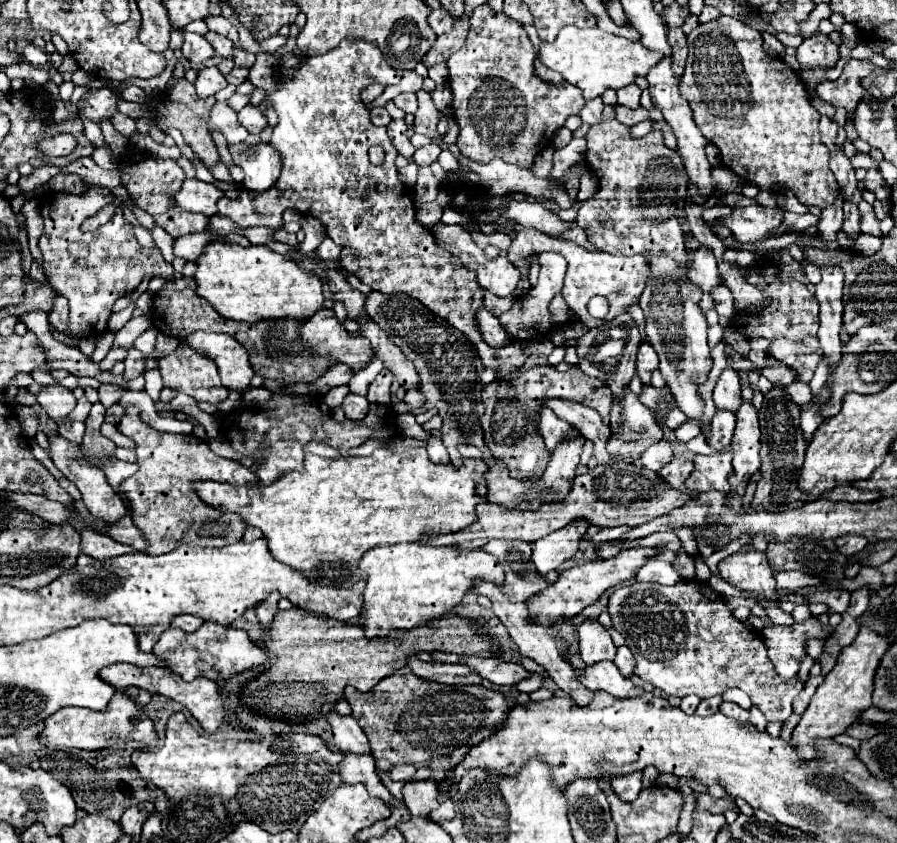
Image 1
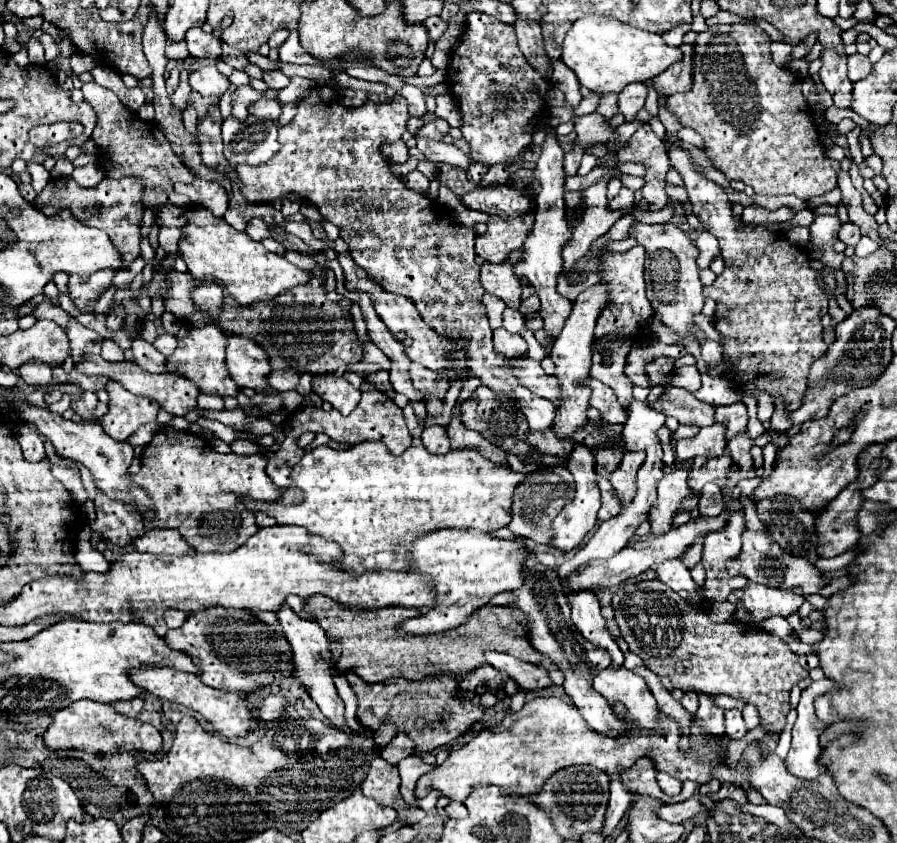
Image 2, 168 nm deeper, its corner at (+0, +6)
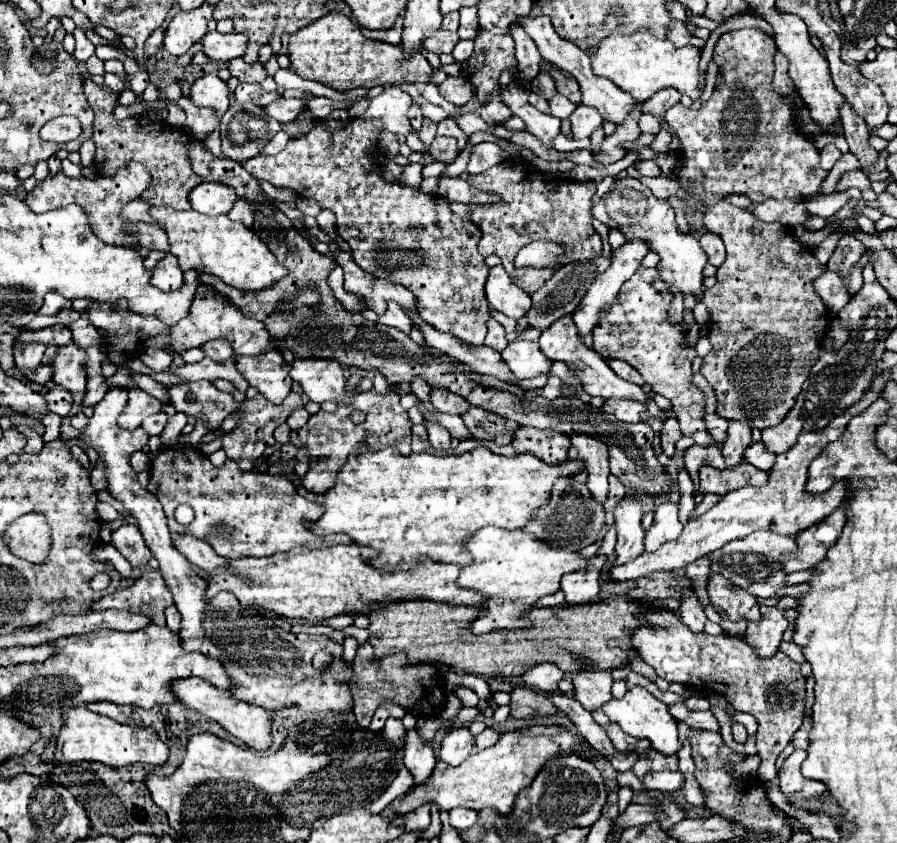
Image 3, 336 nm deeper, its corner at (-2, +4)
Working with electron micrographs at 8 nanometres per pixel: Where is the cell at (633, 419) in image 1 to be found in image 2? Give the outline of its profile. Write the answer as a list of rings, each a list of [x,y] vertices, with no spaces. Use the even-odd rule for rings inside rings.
[[[624,452],[620,466],[610,474],[610,484],[622,496],[624,506],[634,498],[636,492],[636,472],[642,466],[646,452]]]

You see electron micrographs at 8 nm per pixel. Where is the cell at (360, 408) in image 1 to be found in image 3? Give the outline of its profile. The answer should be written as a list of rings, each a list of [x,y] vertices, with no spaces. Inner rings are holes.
[[[296,358],[292,364],[294,382],[302,386],[312,402],[350,402],[352,394],[346,392],[342,366],[328,358]]]

